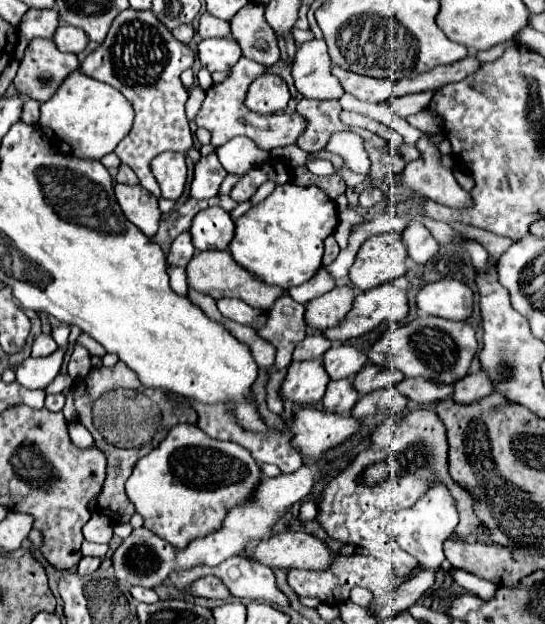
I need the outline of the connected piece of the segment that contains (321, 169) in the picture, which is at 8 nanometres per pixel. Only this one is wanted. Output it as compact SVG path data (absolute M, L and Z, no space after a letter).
M312 159L312 161L308 161L308 169L318 175L332 175L334 173L334 165L328 159Z

